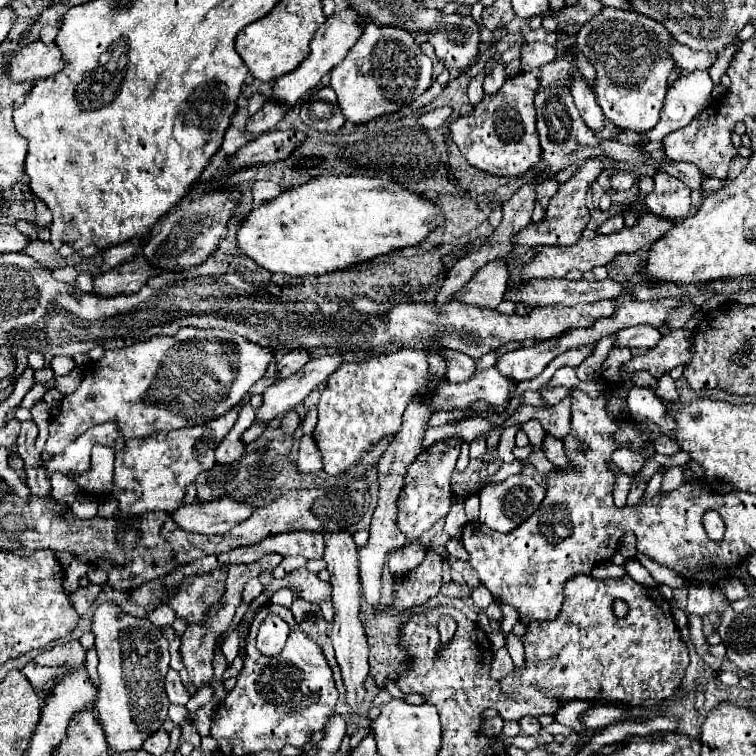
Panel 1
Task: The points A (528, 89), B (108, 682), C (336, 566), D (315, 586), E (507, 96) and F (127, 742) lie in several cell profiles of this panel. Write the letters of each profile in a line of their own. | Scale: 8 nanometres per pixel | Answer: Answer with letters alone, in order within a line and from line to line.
A E
B F
C
D

